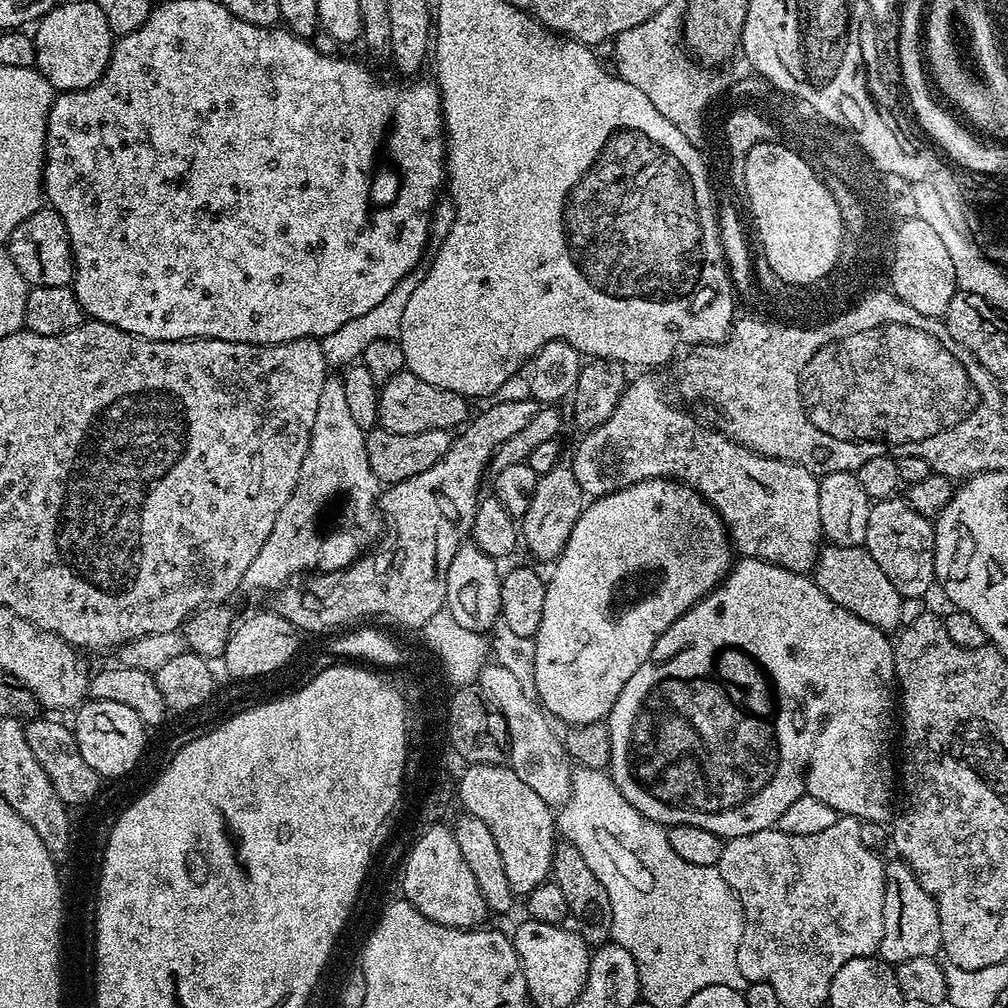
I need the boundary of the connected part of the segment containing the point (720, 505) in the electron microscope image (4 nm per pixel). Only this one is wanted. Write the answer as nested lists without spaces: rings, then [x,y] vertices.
[[[636,380],[627,385],[624,393],[620,395],[618,406],[602,426],[598,426],[592,432],[583,437],[584,440],[576,448],[576,453],[572,456],[570,467],[574,478],[578,478],[578,486],[583,490],[585,497],[595,498],[598,496],[609,496],[612,492],[622,490],[631,484],[637,484],[643,480],[653,478],[675,478],[696,489],[713,508],[720,514],[720,519],[726,525],[726,531],[731,543],[740,551],[739,555],[744,558],[755,558],[765,560],[767,564],[776,564],[779,568],[785,568],[797,574],[808,574],[816,567],[817,559],[822,551],[822,533],[820,530],[820,515],[818,514],[818,490],[820,481],[812,473],[807,472],[800,464],[790,464],[787,460],[771,460],[769,456],[759,456],[756,452],[749,451],[748,448],[741,447],[740,444],[733,443],[726,436],[717,434],[707,427],[701,426],[687,411],[679,412],[676,408],[671,408],[666,401],[660,400],[660,392],[656,389],[656,384],[652,380]]]

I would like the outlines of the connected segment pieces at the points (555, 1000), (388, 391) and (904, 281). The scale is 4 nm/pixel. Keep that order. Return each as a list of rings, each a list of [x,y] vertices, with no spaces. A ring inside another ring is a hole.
[[[524,918],[517,926],[516,933],[511,933],[510,939],[524,967],[528,1000],[531,1003],[570,1006],[578,994],[582,994],[592,958],[590,946],[581,938],[579,931],[572,929],[571,932],[568,926]]]
[[[405,370],[380,388],[378,424],[394,434],[426,434],[432,430],[448,432],[459,429],[469,419],[468,404],[469,401],[456,392],[422,382],[422,378]]]
[[[918,219],[901,220],[895,227],[896,249],[891,249],[894,266],[890,270],[892,276],[891,291],[906,306],[918,310],[923,316],[943,317],[944,311],[950,306],[950,298],[957,294],[954,262],[950,262],[950,253],[942,238],[926,222]]]

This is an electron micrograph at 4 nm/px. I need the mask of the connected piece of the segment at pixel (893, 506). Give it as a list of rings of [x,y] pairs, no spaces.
[[[902,498],[877,500],[872,504],[870,518],[866,522],[866,538],[863,547],[878,562],[882,574],[890,580],[890,586],[898,590],[902,598],[924,598],[928,587],[933,587],[936,571],[932,557],[934,524],[931,519],[918,514]]]

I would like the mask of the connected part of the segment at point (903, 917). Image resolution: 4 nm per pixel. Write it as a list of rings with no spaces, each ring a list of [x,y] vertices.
[[[903,862],[889,863],[884,870],[884,905],[882,918],[882,942],[878,953],[885,964],[897,965],[910,958],[935,957],[941,951],[940,919],[936,909],[936,901],[928,895],[928,891],[916,880],[911,868]]]

